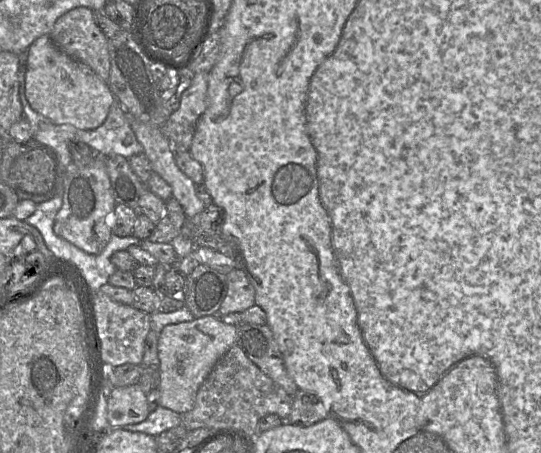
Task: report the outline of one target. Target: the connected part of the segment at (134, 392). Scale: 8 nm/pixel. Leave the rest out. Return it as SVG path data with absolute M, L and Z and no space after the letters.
M138 383L114 387L107 400L107 420L110 427L123 427L137 424L147 419L150 414L146 393Z

